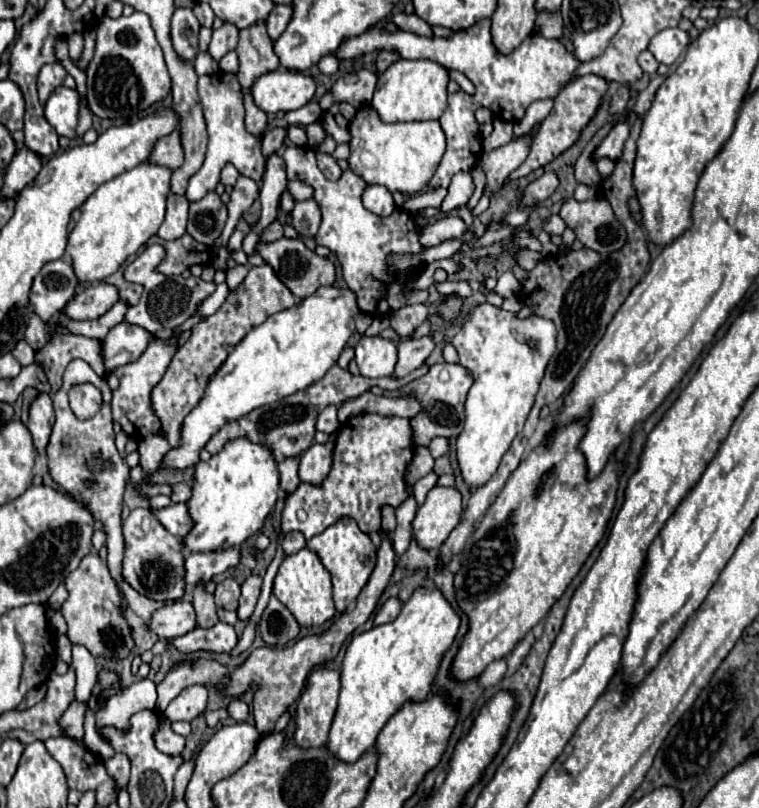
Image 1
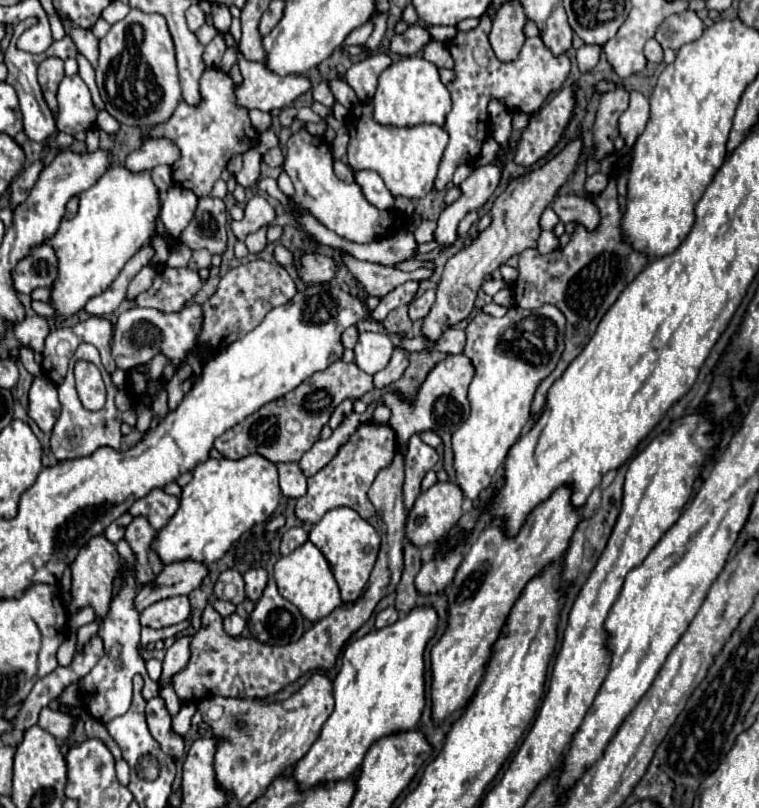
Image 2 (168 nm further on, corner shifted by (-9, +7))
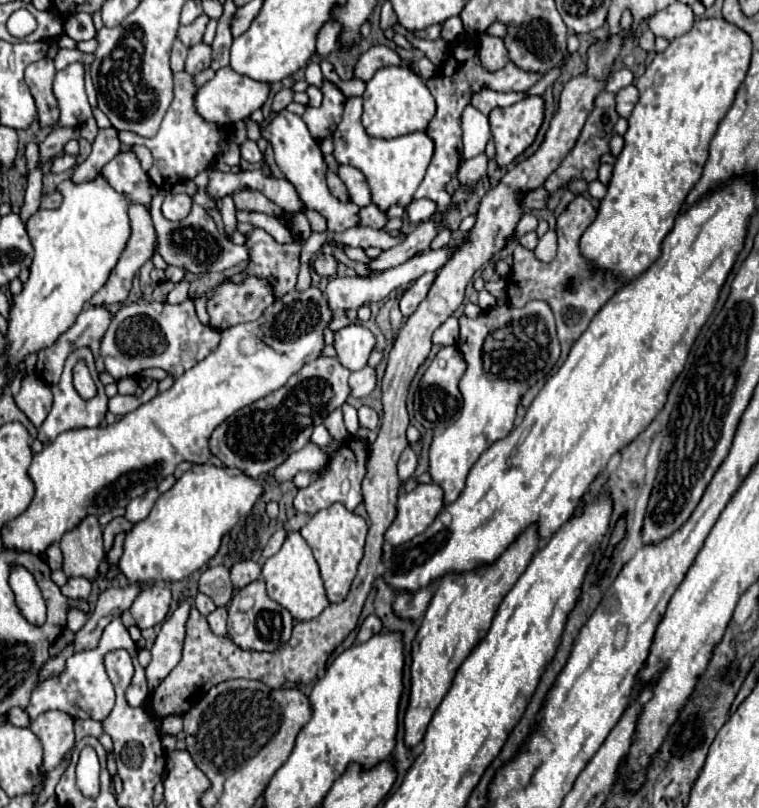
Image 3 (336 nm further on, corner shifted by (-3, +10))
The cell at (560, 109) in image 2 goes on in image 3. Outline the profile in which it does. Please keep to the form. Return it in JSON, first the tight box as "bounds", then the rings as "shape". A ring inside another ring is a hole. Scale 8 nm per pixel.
{"bounds":[489,95,545,165],"shape":[[[539,95],[525,97],[505,109],[493,109],[489,113],[489,123],[497,145],[497,163],[509,165],[515,157],[519,157],[535,141],[543,119],[545,99]]]}

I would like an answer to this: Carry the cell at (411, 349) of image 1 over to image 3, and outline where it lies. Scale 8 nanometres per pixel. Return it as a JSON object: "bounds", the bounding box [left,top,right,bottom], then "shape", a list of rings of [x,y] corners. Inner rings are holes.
{"bounds":[349,365,377,397],"shape":[[[367,365],[361,371],[351,373],[349,387],[351,387],[351,395],[353,397],[365,397],[365,395],[369,395],[377,387],[377,371],[375,371],[375,367]]]}

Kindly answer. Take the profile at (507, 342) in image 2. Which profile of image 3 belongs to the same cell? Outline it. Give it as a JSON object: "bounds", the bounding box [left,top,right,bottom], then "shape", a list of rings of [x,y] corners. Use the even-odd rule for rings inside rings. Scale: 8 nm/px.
{"bounds":[429,301,559,505],"shape":[[[529,301],[517,309],[511,305],[493,307],[479,317],[459,317],[459,351],[467,361],[467,371],[459,381],[463,395],[461,417],[441,435],[433,437],[429,449],[429,473],[445,491],[445,505],[463,491],[467,473],[489,445],[507,437],[515,425],[517,405],[523,393],[543,379],[559,359],[559,339],[555,319],[545,301]]]}

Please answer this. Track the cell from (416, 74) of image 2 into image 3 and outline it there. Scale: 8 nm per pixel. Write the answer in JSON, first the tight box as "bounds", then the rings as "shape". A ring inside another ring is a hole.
{"bounds":[363,65,435,139],"shape":[[[391,65],[379,69],[369,81],[363,93],[363,127],[371,137],[391,139],[413,131],[425,131],[435,115],[435,97],[427,89],[419,73],[409,67]]]}

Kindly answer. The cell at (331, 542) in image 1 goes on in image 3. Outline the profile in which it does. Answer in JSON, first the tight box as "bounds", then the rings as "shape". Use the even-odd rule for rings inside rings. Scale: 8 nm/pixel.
{"bounds":[301,503,367,603],"shape":[[[333,503],[331,507],[315,513],[309,519],[309,523],[301,529],[301,535],[313,549],[315,561],[319,563],[321,577],[323,577],[323,583],[327,589],[327,599],[331,603],[343,601],[343,597],[347,597],[347,593],[351,589],[353,577],[357,573],[357,565],[363,559],[363,547],[365,547],[365,537],[367,537],[365,519],[355,515],[353,511],[349,511],[345,505]]]}

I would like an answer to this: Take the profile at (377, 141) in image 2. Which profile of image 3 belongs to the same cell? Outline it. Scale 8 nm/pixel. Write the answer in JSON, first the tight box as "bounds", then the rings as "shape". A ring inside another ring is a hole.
{"bounds":[333,97,435,211],"shape":[[[349,97],[345,103],[343,119],[333,133],[333,137],[335,137],[333,155],[335,155],[337,163],[353,165],[359,171],[363,171],[363,175],[367,177],[367,183],[371,187],[373,203],[379,209],[387,211],[391,205],[407,207],[413,201],[413,193],[417,191],[417,187],[421,185],[421,181],[427,173],[427,165],[431,163],[435,145],[433,145],[431,137],[427,137],[425,131],[407,133],[407,135],[401,135],[395,139],[371,137],[361,123],[361,113],[363,113],[363,99]]]}

